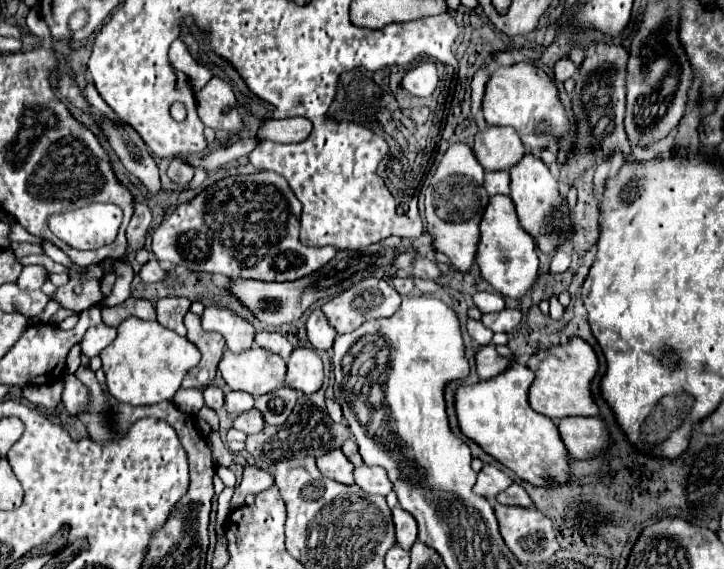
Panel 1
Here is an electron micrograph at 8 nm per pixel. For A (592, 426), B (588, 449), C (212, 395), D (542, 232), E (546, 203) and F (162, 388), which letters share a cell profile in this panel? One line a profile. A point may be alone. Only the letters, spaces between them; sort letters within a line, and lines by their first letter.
A B
C
D E
F

